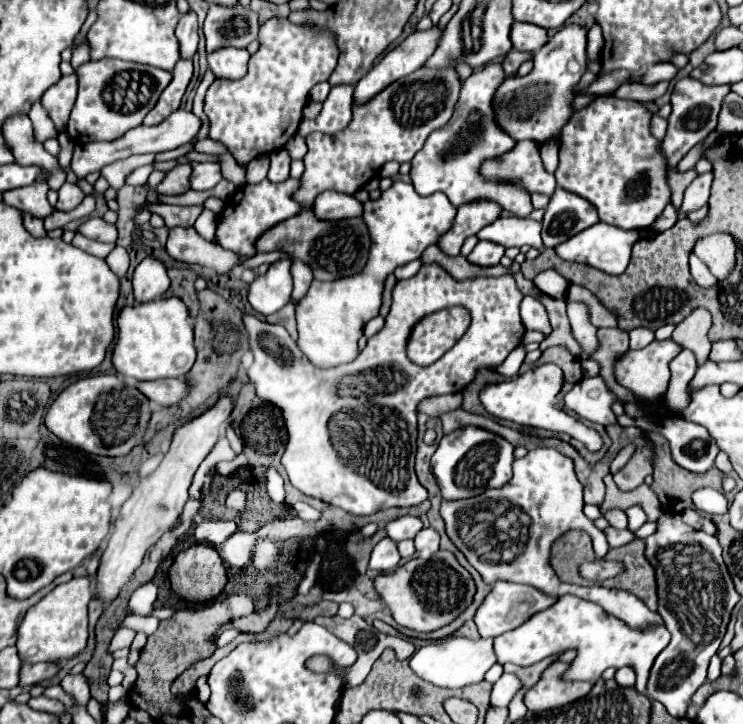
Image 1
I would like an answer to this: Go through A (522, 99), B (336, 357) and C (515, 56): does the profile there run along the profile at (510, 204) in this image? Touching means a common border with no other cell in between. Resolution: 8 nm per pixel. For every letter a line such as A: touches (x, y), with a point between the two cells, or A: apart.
A: touches (495, 114)
B: touches (434, 193)
C: touches (503, 68)

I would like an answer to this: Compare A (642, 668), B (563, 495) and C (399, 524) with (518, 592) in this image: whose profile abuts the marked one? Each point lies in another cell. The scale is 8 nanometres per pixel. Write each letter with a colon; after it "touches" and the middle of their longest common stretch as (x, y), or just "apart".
A: touches (526, 619)
B: touches (527, 585)
C: apart

